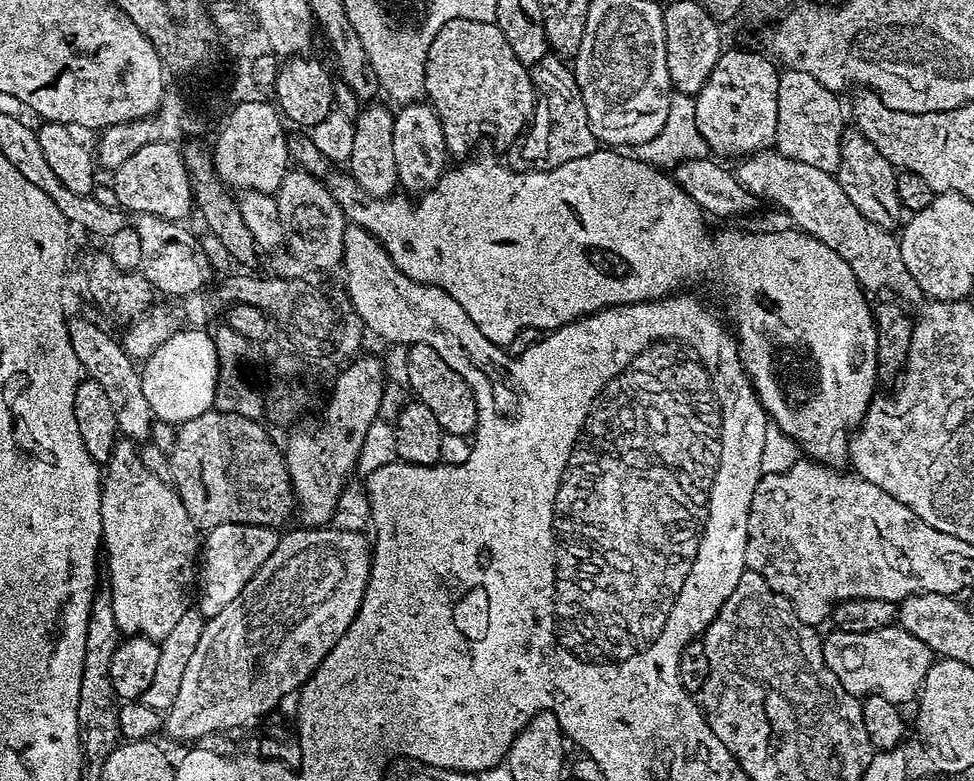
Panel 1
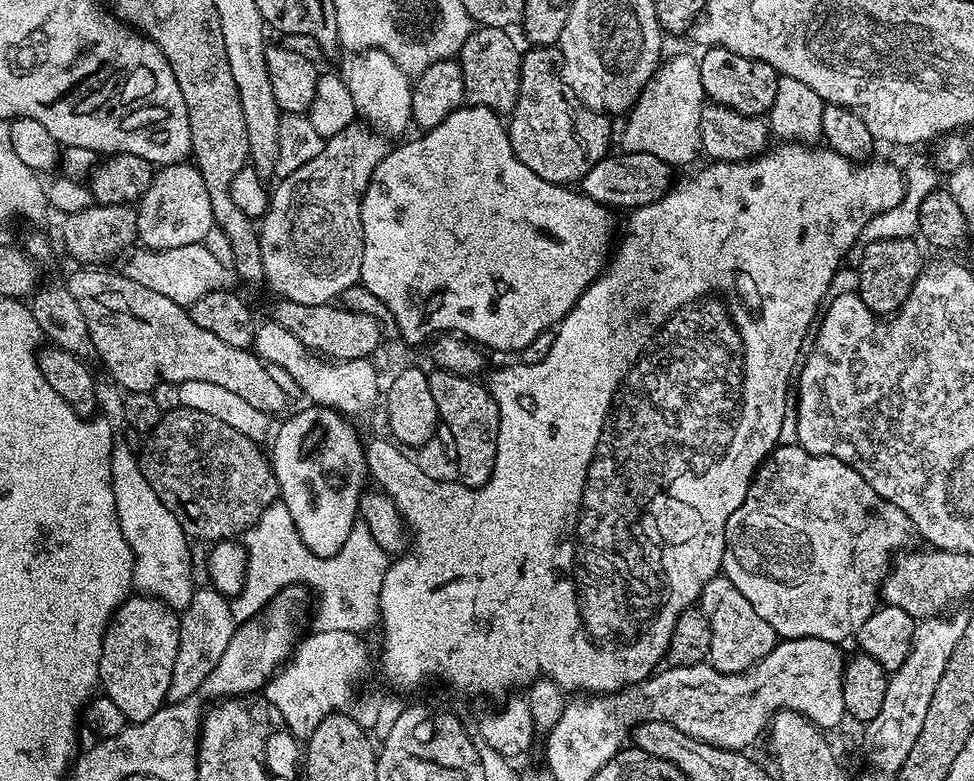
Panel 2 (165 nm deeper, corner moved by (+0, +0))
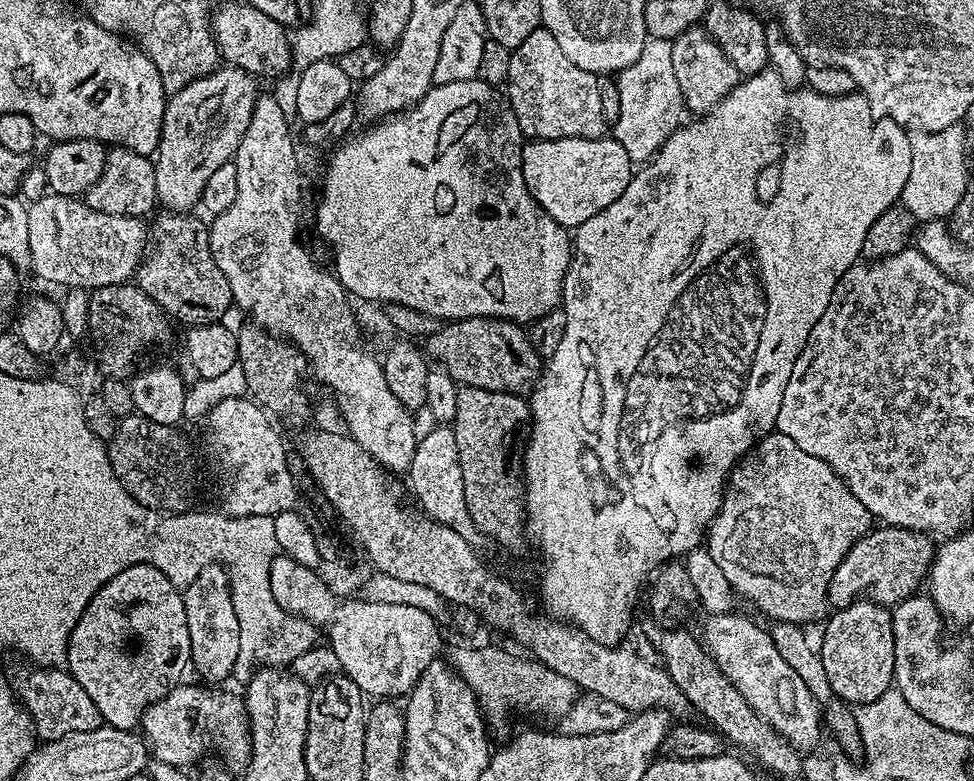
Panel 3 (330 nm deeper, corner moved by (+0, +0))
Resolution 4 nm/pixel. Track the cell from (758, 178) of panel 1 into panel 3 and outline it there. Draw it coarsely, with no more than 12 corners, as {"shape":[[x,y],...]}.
{"shape":[[702,26],[671,48],[684,107],[710,113],[742,79]]}

